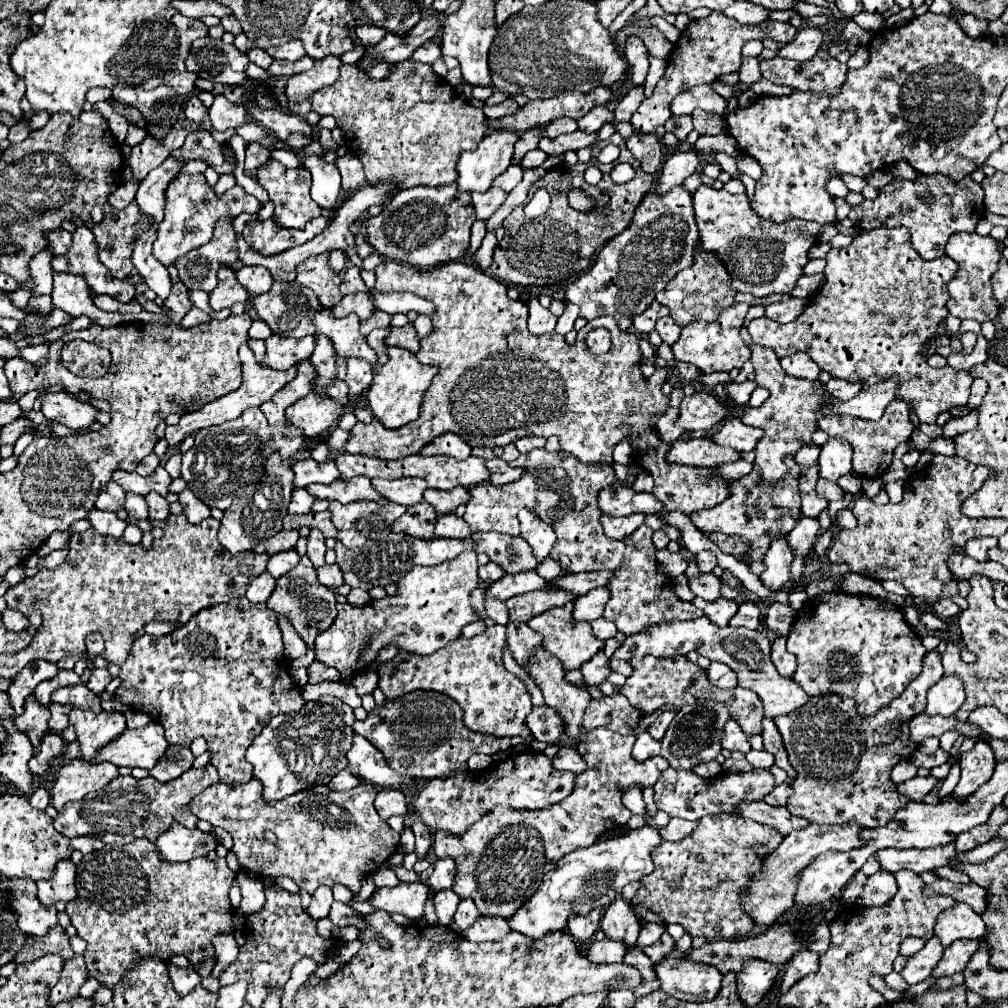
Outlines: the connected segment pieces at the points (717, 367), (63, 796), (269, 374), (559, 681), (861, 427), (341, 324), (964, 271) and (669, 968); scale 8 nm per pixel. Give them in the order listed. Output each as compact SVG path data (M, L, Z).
M733 303L729 309L721 311L719 319L713 321L713 323L693 321L693 323L685 325L683 331L681 331L681 337L671 347L673 353L675 353L675 359L699 367L701 373L741 369L743 363L751 357L749 347L745 345L745 341L739 335L739 327L743 325L743 319L745 319L748 311L749 305L747 303Z
M71 759L59 769L57 781L51 789L51 803L57 811L69 801L79 801L87 793L105 787L119 775L113 763L89 763L85 759Z
M241 345L239 349L239 359L243 363L243 385L237 389L237 391L231 391L229 395L223 395L211 403L207 403L203 409L199 411L193 411L193 413L185 413L181 417L181 421L177 425L167 425L165 429L165 441L169 443L169 447L177 447L187 435L191 433L197 433L199 429L203 427L213 427L213 425L219 425L223 421L231 421L231 419L237 419L237 415L241 415L241 411L249 409L249 407L261 407L265 401L269 401L283 385L287 385L295 373L297 373L297 367L291 367L289 371L275 371L275 369L269 369L269 367L259 367L249 345Z
M539 649L535 653L529 665L529 673L537 687L543 691L545 703L557 709L567 721L565 735L579 735L585 707L591 699L589 691L565 681L565 667L561 667L561 663L557 663L557 659L553 659L553 655L549 655L545 649Z
M893 401L887 405L885 415L879 421L865 421L849 415L825 415L819 419L819 429L829 437L841 437L853 447L853 471L863 477L881 477L891 465L893 451L899 443L909 441L913 431L913 421L909 417L909 405L905 401Z
M321 309L313 317L313 325L317 327L317 333L323 333L333 343L333 349L341 357L359 357L369 363L377 361L377 353L367 345L365 337L359 333L359 317L347 315L341 319L335 319L331 309Z
M957 233L949 237L945 253L959 265L959 271L953 281L949 281L949 313L959 319L977 319L977 321L993 321L999 313L999 305L991 293L991 275L997 271L997 263L1001 259L999 243L993 237L981 237L977 233Z
M663 959L655 965L659 989L683 1001L711 1001L721 987L717 967L693 963L689 959Z

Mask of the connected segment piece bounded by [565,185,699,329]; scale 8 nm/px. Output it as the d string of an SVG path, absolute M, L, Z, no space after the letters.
M681 185L671 189L665 195L657 195L655 191L649 191L645 195L645 199L641 201L641 205L637 207L637 211L631 219L631 225L621 235L613 237L601 249L593 267L587 273L583 273L577 281L567 285L565 299L569 303L579 305L579 309L581 309L579 315L585 319L611 315L621 329L629 329L633 317L643 313L649 307L649 303L653 303L655 295L665 289L667 281L673 275L677 275L681 269L685 269L693 263L693 247L695 247L697 239L699 239L699 231L697 231L697 223L695 223L691 195Z

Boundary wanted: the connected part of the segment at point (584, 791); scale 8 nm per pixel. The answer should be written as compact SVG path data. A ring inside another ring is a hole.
M597 727L597 731L589 731L589 739L583 739L577 747L585 757L587 769L577 775L573 795L561 803L541 811L497 807L459 837L437 831L433 841L435 855L453 857L459 869L453 891L463 899L471 897L483 917L509 919L509 915L537 891L543 875L553 869L565 853L591 847L599 835L627 825L633 813L621 803L625 789L633 785L651 787L657 783L659 773L669 767L659 755L637 763L631 755L633 743L633 735L619 735L607 727Z

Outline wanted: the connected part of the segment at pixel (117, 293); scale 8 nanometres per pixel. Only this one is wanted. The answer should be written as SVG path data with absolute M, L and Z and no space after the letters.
M77 227L73 233L73 245L67 255L53 257L53 271L69 271L83 275L93 289L93 293L105 293L123 303L135 297L135 287L113 277L111 273L103 273L103 263L97 259L97 243L87 227Z

